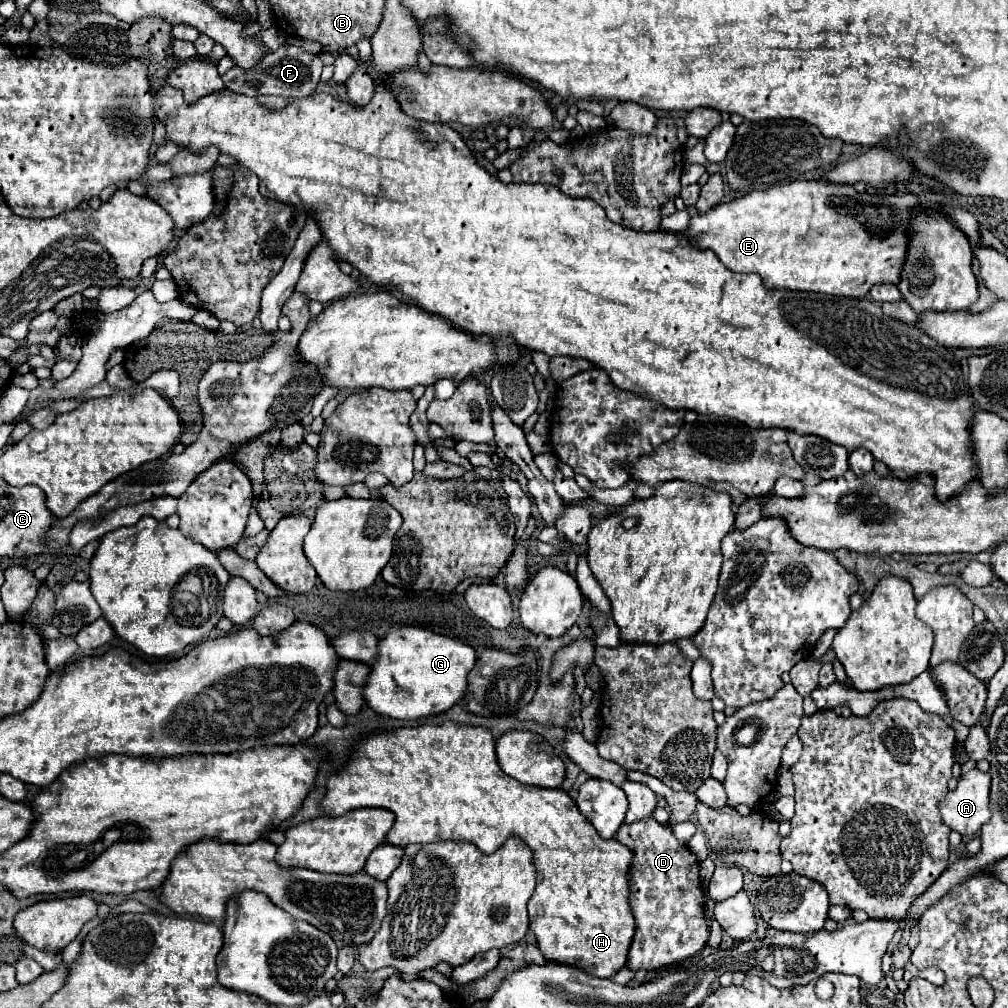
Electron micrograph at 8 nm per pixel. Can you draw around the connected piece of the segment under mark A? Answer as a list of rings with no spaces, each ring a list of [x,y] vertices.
[[[969,770],[961,776],[959,786],[939,802],[943,824],[961,836],[973,836],[991,816],[989,812],[991,776],[981,770]]]

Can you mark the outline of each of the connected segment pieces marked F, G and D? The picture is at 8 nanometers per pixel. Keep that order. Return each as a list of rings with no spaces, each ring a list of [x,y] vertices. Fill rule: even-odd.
[[[281,46],[277,52],[265,56],[259,66],[253,70],[241,70],[231,68],[223,82],[225,86],[235,94],[247,94],[247,96],[259,96],[259,94],[275,94],[275,96],[291,96],[291,98],[303,98],[311,96],[319,84],[319,76],[323,70],[323,60],[315,54],[305,52],[299,46]]]
[[[403,626],[389,630],[385,638],[379,640],[377,660],[371,666],[371,676],[367,676],[367,688],[363,688],[363,700],[369,708],[381,716],[397,720],[419,720],[425,716],[435,716],[457,704],[467,690],[467,672],[475,666],[475,650],[461,640],[447,638],[435,632],[421,632],[417,626]]]
[[[653,816],[635,824],[621,824],[615,838],[635,852],[631,870],[631,908],[637,930],[629,950],[631,970],[657,970],[687,960],[707,946],[709,924],[703,912],[703,888],[699,878],[699,862],[695,854],[677,842],[671,826],[659,824]]]

